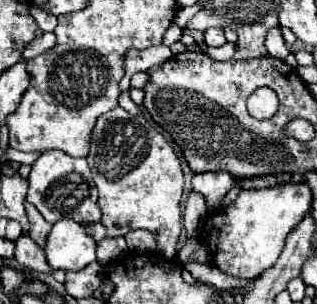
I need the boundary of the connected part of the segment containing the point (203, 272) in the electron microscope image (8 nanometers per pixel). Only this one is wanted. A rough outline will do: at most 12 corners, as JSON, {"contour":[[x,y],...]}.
{"contour":[[185,263],[185,269],[201,283],[233,287],[247,283],[223,275],[215,265]]}

